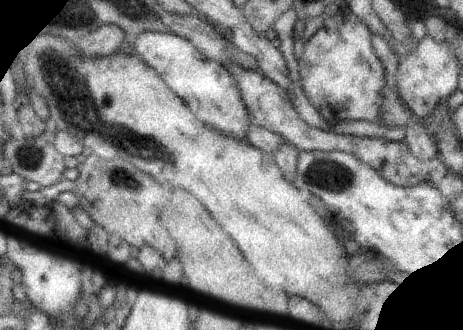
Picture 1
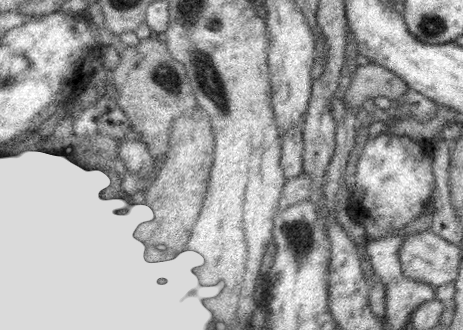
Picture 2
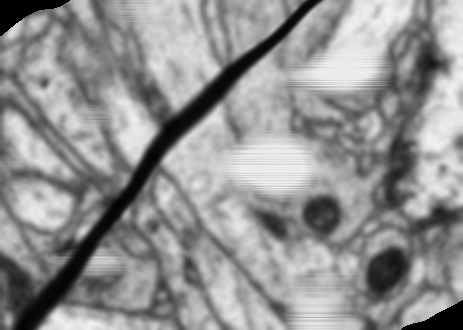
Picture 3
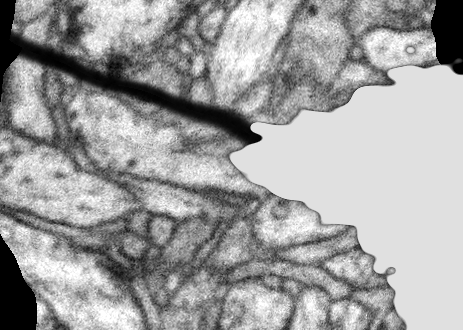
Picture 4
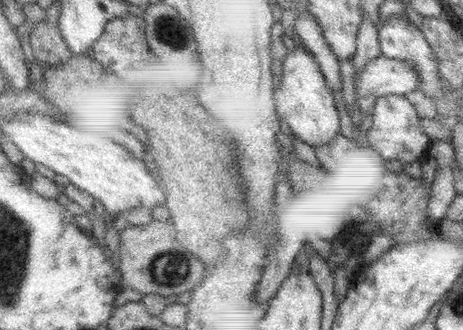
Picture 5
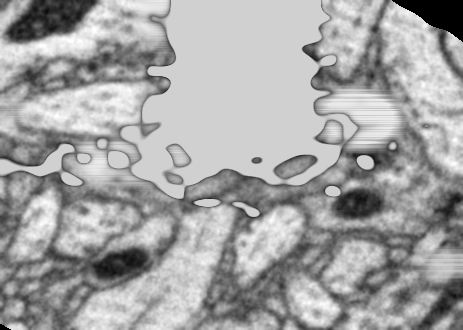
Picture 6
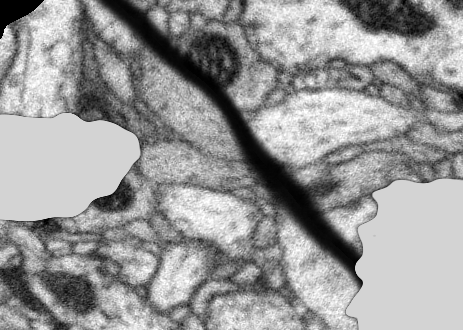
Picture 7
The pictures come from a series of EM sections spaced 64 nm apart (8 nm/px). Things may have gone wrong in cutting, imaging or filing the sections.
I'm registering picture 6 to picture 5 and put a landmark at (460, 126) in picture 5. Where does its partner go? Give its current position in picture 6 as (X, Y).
(415, 289)

